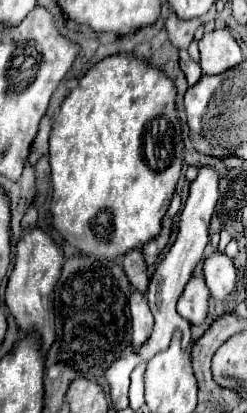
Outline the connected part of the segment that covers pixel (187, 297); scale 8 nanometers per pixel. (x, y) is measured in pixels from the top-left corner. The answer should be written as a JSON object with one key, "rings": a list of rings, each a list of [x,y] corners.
{"rings":[[[192,276],[178,300],[178,314],[190,324],[200,324],[208,312],[208,298],[210,292],[204,276]]]}

